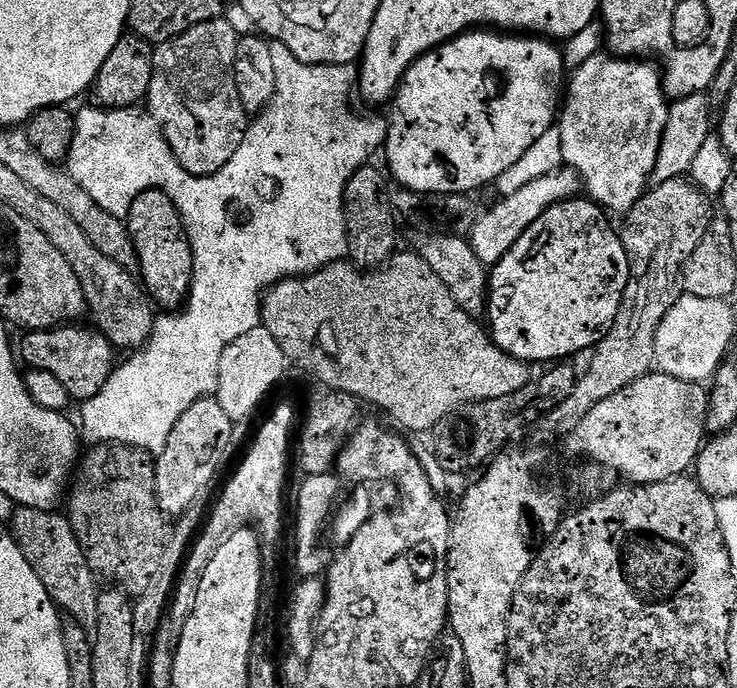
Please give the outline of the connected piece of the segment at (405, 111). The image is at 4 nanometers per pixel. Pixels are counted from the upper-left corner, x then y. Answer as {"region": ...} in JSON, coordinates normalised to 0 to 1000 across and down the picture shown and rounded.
{"region":[[[642,44],[639,47],[630,48],[628,52],[617,52],[613,58],[608,60],[605,64],[597,65],[596,70],[590,70],[588,76],[579,76],[577,81],[570,81],[559,94],[556,96],[556,102],[550,108],[547,119],[543,121],[541,128],[537,131],[537,137],[535,144],[531,147],[529,158],[532,157],[532,169],[528,167],[525,170],[526,176],[526,201],[524,208],[524,222],[526,221],[526,244],[525,249],[529,251],[532,249],[532,256],[539,263],[536,265],[541,272],[554,273],[558,279],[578,279],[583,285],[598,285],[600,282],[621,282],[623,279],[628,279],[631,282],[646,282],[653,276],[672,269],[674,265],[673,260],[677,256],[684,256],[689,249],[693,247],[695,243],[699,241],[700,237],[704,235],[706,231],[710,230],[711,225],[715,224],[716,219],[720,218],[722,214],[726,212],[727,208],[731,206],[733,202],[737,201],[738,196],[742,195],[744,190],[750,190],[752,182],[757,174],[757,158],[763,151],[763,135],[768,128],[768,100],[765,97],[765,78],[764,74],[748,57],[744,55],[729,55],[722,49],[680,49],[673,44]]]}

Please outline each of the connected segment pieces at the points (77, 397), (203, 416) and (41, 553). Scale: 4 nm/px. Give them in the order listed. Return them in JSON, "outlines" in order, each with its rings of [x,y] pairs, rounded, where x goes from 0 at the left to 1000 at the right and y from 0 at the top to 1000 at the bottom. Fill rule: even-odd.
{"outlines":[[[[83,474],[50,483],[34,481],[33,496],[24,500],[26,522],[31,528],[34,523],[42,539],[62,538],[73,544],[73,549],[79,549],[79,555],[90,561],[90,567],[103,584],[128,578],[128,573],[133,573],[138,561],[144,561],[144,555],[152,548],[152,536],[159,528],[159,513],[136,481],[125,474],[109,475],[114,474]]],[[[278,578],[263,584],[231,625],[225,648],[210,664],[212,722],[214,735],[229,753],[244,751],[255,733],[275,722],[275,715],[288,703],[288,696],[299,686],[299,679],[309,669],[309,656],[315,651],[315,610],[301,596],[290,578]]],[[[23,737],[14,757],[14,772],[77,882],[100,897],[115,917],[125,919],[133,901],[133,840],[91,751],[79,746],[72,740],[57,743],[46,737]]]]}

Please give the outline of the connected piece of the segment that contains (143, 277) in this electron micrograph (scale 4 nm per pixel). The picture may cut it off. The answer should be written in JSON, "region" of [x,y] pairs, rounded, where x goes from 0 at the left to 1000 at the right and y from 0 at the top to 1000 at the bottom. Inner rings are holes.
{"region":[[[201,275],[180,294],[171,315],[174,339],[185,359],[187,401],[202,432],[218,449],[239,451],[261,420],[261,352],[236,294],[217,275]]]}

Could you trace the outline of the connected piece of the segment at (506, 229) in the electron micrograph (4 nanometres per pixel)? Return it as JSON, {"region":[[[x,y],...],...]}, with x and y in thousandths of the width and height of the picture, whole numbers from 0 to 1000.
{"region":[[[760,241],[756,250],[744,250],[739,256],[733,256],[729,262],[722,262],[718,267],[707,270],[701,279],[695,279],[689,286],[674,289],[666,298],[662,308],[653,307],[646,317],[646,327],[640,330],[638,339],[638,353],[643,369],[649,369],[651,379],[659,387],[672,387],[685,369],[714,340],[723,323],[735,311],[741,311],[744,302],[761,297],[765,291],[775,291],[783,283],[782,278],[788,278],[790,263],[784,251],[769,241]]]}

